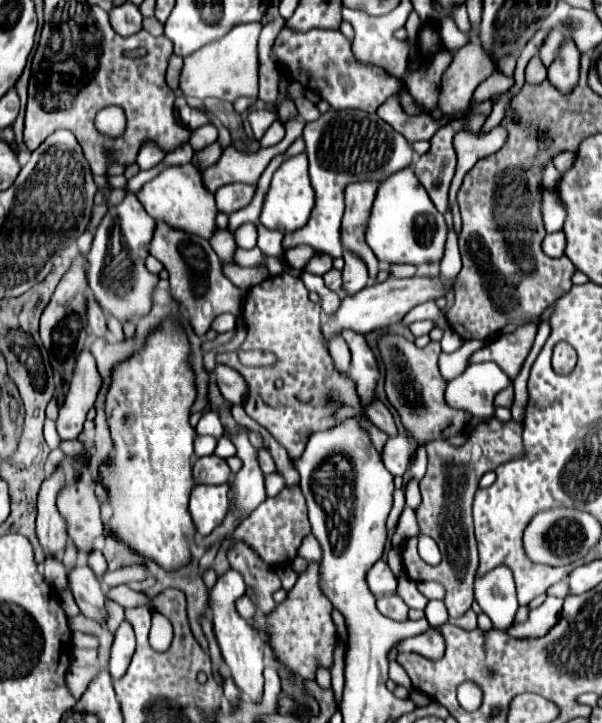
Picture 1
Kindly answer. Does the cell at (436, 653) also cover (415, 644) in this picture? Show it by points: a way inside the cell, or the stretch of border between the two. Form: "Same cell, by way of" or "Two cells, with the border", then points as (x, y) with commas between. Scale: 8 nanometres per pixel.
Same cell, by way of (426, 648)

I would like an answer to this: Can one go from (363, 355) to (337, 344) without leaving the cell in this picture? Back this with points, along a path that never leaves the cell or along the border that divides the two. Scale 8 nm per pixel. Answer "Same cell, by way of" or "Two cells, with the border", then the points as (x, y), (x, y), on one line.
Two cells, with the border (340, 333), (344, 337), (344, 340), (346, 340), (346, 342), (348, 343), (352, 355), (351, 367), (349, 367), (349, 370), (345, 373)

